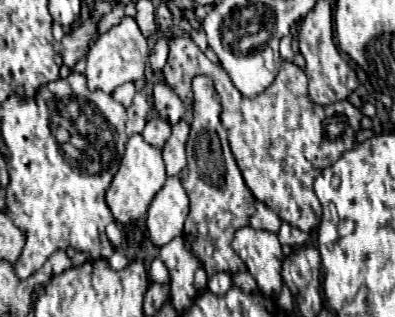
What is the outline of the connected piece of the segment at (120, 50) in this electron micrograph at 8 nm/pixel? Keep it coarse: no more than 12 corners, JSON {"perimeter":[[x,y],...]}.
{"perimeter":[[132,17],[92,45],[88,89],[144,79],[150,49]]}

